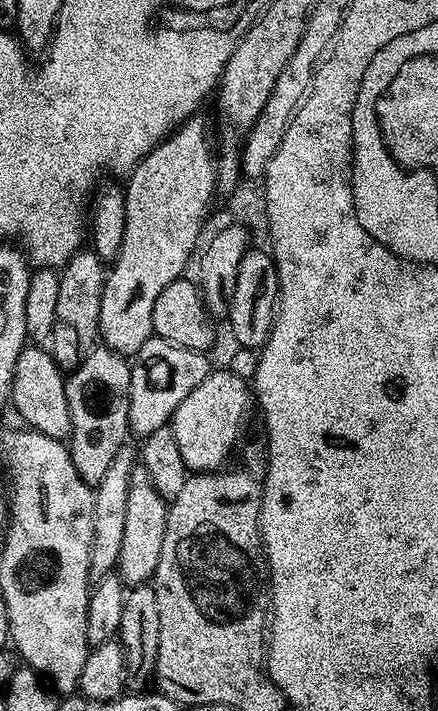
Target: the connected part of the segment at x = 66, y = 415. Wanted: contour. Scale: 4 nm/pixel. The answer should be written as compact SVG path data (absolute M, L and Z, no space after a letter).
M25 346L22 354L18 354L18 366L14 366L14 378L12 379L11 407L16 407L16 412L25 420L27 427L33 432L41 432L55 440L67 441L72 435L70 426L70 406L66 402L66 390L64 389L65 373L54 362L51 351L47 347L32 348Z

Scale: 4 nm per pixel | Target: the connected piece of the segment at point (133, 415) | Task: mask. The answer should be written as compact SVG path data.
M153 336L136 353L131 372L131 404L128 426L133 437L143 438L169 423L177 406L212 370L205 353L168 343Z

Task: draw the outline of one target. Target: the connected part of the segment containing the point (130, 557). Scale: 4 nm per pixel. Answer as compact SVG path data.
M142 466L133 468L126 494L126 531L122 533L122 550L118 575L125 585L144 586L155 577L158 558L162 554L162 534L166 530L168 504L154 490L150 474Z

